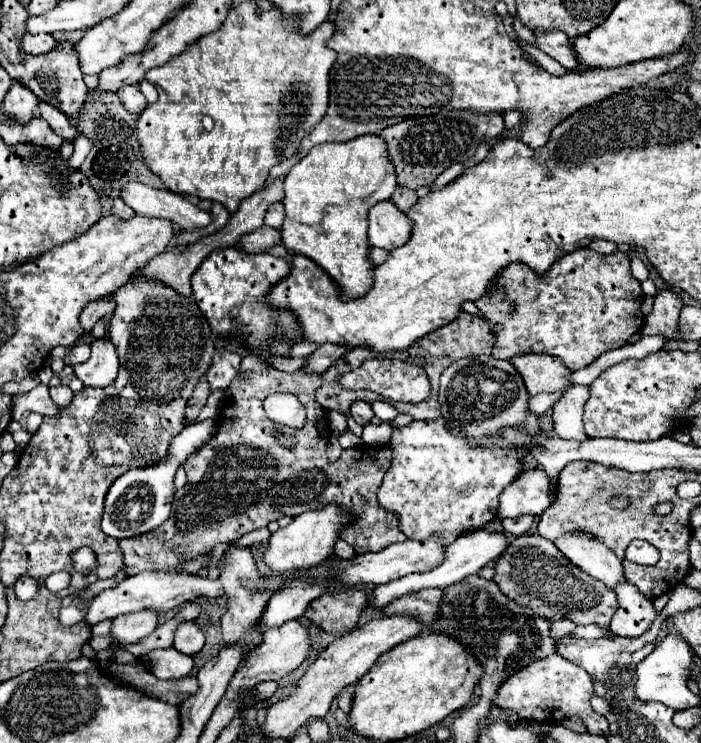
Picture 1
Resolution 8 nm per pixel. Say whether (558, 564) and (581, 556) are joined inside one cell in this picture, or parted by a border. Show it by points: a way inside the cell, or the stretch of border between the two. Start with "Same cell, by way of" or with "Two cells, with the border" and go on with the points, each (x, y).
Two cells, with the border (554, 541), (556, 548), (566, 558), (569, 558), (576, 564), (580, 570), (587, 572), (593, 579), (600, 580), (608, 588), (613, 589)

